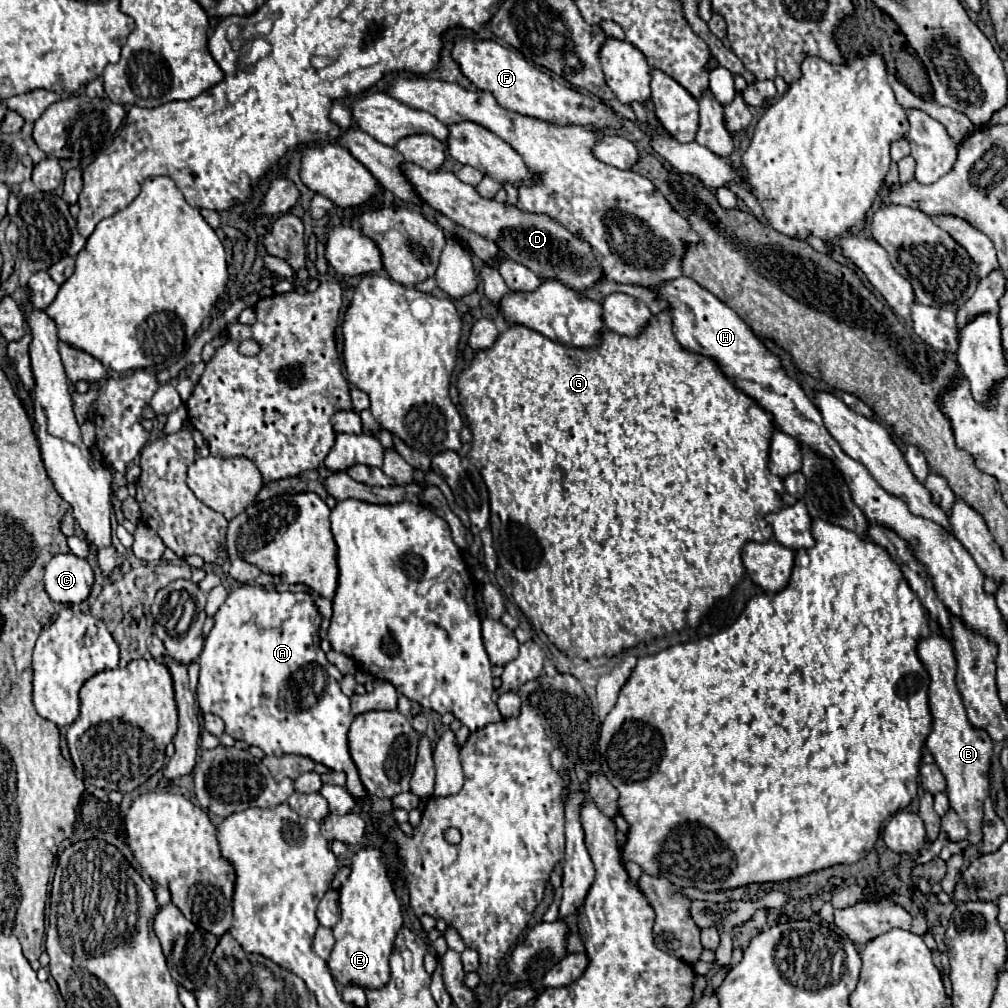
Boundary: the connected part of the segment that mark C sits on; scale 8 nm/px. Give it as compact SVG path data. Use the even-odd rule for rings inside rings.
M56 554L44 572L48 596L60 604L78 604L88 598L94 572L84 558L74 554Z

